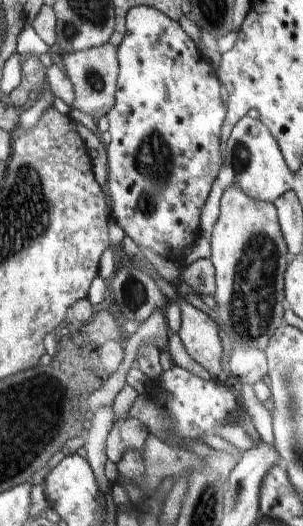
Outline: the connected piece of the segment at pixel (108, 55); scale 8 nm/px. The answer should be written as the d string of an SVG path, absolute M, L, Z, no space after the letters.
M108 42L98 47L84 49L84 51L65 54L63 63L75 93L74 103L70 105L70 109L88 114L95 121L106 115L115 104L119 74L117 48Z

